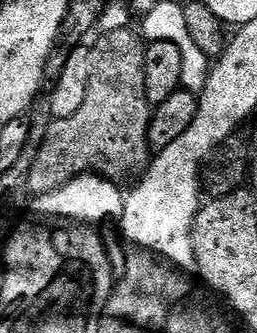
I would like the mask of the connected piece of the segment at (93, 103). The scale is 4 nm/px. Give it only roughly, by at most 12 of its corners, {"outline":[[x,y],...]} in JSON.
{"outline":[[145,41],[90,46],[77,115],[46,126],[27,177],[134,182],[149,164]]}

